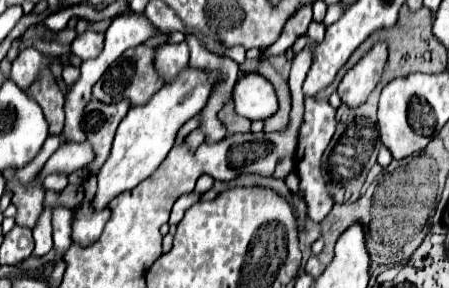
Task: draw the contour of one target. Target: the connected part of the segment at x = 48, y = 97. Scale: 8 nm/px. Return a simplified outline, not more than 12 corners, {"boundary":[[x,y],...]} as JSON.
{"boundary":[[43,70],[25,92],[37,101],[49,135],[63,133],[63,91]]}

